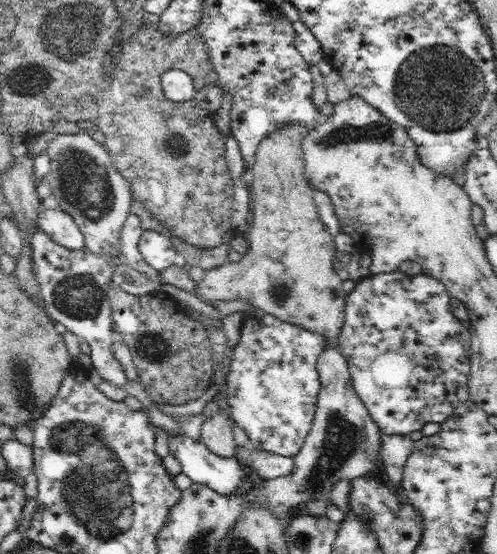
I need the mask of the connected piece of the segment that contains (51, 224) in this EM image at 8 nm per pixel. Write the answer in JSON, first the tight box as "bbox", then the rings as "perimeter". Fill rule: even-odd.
{"bbox":[37,208,85,250],"perimeter":[[[59,208],[40,210],[37,224],[55,243],[70,250],[85,248],[84,235],[76,225],[76,221],[70,214]]]}

